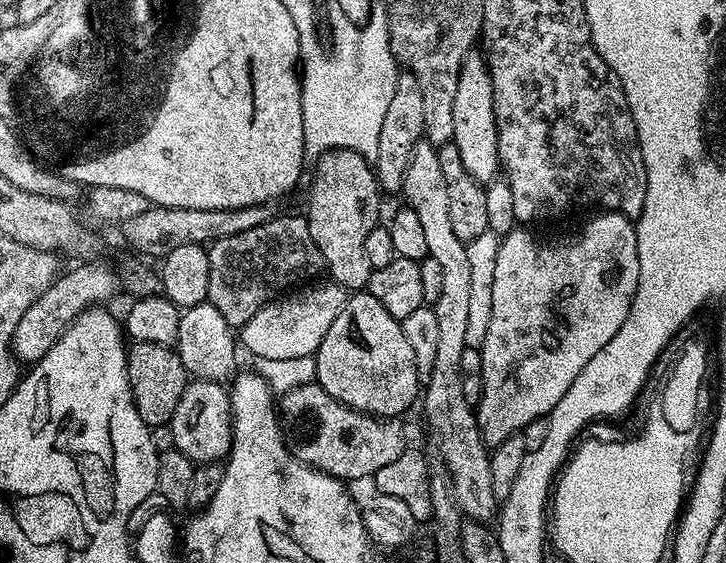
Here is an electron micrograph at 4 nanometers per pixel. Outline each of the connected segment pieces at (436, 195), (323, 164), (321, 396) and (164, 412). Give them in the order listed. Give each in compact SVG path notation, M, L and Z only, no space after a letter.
M421 138L414 146L410 166L406 166L406 178L402 189L403 203L414 210L421 220L422 231L426 237L426 250L439 262L442 269L442 294L434 301L434 311L438 318L438 351L434 357L434 370L422 388L424 416L428 419L428 428L436 435L436 444L440 447L439 459L442 461L448 477L452 479L452 489L456 495L456 505L465 517L476 522L488 522L497 515L498 501L494 486L490 483L489 445L484 443L478 430L478 422L473 405L466 402L466 393L462 391L462 350L467 347L466 330L470 324L470 265L467 258L467 243L454 234L450 223L450 201L446 195L446 182L443 180L442 166L438 162L437 145L429 144Z
M330 148L315 161L312 189L308 192L306 219L310 238L324 259L331 283L341 284L345 290L364 290L372 273L366 262L366 238L380 223L382 189L376 183L376 173L360 153L346 148Z
M315 382L298 385L279 397L278 423L294 459L345 482L360 480L363 476L375 477L376 472L382 470L382 466L394 462L394 458L398 458L398 454L402 454L406 447L404 428L400 425L399 419L377 418L366 412L354 410L338 402Z
M135 342L128 348L128 381L132 401L149 429L163 424L171 425L174 410L190 383L188 371L182 366L182 358L175 347L154 342Z

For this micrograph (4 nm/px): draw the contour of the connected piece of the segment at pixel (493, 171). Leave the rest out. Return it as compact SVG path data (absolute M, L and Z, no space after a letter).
M476 50L466 54L458 70L458 90L454 90L454 134L450 143L458 146L458 154L462 154L462 166L466 166L470 178L485 186L497 179L501 167L492 83L487 59Z

